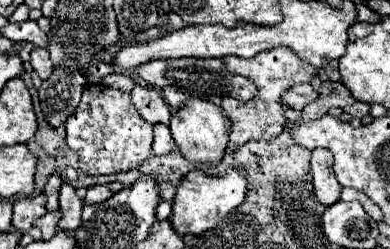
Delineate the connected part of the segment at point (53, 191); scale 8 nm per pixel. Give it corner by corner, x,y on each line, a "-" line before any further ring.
52,174
42,190
42,194
46,196
46,210
48,212
54,212
58,210
58,192
60,192
60,184
62,184
62,178
60,174

